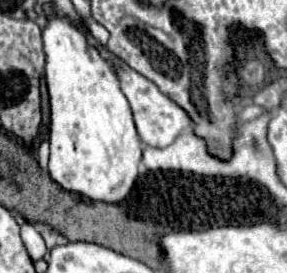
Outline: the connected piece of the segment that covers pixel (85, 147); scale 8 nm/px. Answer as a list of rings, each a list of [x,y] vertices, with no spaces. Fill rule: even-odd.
[[[51,17],[43,29],[43,47],[47,55],[45,77],[51,99],[51,157],[49,175],[63,189],[81,193],[89,199],[105,203],[121,203],[133,189],[139,163],[141,163],[141,139],[133,123],[129,101],[121,93],[119,81],[111,67],[101,59],[97,49],[89,47],[85,37],[63,17]]]

